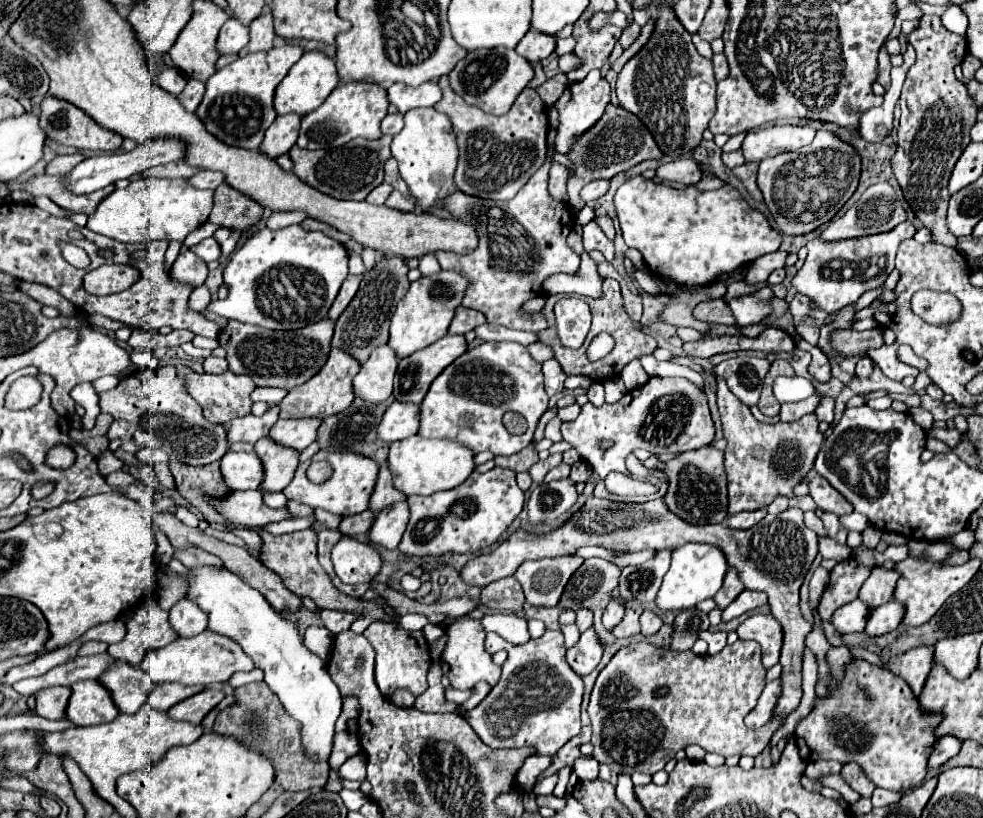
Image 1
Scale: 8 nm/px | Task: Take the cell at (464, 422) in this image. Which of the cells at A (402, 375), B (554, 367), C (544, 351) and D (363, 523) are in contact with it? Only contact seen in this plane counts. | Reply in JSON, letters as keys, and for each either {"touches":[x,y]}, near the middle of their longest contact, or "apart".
{"A":{"touches":[441,372]},"B":{"touches":[543,381]},"C":{"touches":[532,356]},"D":"apart"}

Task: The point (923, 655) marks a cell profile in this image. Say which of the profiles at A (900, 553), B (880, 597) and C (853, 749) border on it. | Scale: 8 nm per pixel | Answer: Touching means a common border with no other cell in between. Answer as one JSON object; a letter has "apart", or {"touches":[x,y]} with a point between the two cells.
{"A":"apart","B":"apart","C":{"touches":[903,680]}}

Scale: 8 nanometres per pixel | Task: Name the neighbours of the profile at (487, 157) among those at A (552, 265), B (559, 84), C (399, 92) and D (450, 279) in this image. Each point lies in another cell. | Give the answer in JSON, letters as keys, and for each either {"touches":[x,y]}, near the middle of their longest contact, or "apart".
{"A":{"touches":[529,177]},"B":{"touches":[541,98]},"C":{"touches":[440,91]},"D":"apart"}

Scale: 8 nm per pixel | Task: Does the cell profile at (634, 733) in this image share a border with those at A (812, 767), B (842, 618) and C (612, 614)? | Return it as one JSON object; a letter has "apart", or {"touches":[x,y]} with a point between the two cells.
{"A":"apart","B":"apart","C":"apart"}

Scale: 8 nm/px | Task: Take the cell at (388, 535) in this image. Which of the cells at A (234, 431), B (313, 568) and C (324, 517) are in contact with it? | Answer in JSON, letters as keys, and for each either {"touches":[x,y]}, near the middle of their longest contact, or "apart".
{"A":"apart","B":"apart","C":"apart"}

